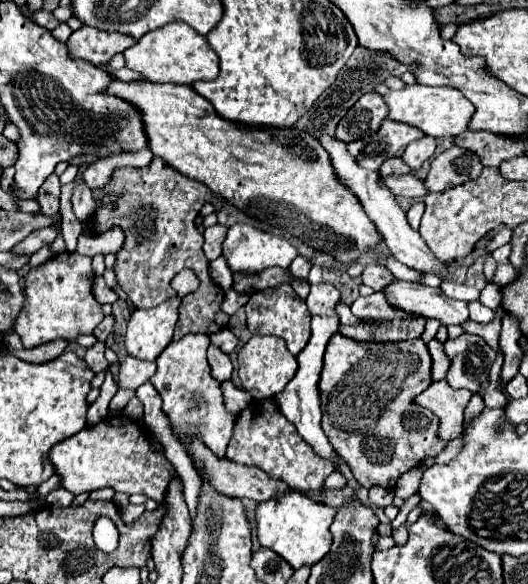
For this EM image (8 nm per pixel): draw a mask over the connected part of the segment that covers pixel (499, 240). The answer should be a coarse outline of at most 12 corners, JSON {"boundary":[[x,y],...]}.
{"boundary":[[508,227],[490,239],[486,251],[506,245],[512,237],[512,231]]}

